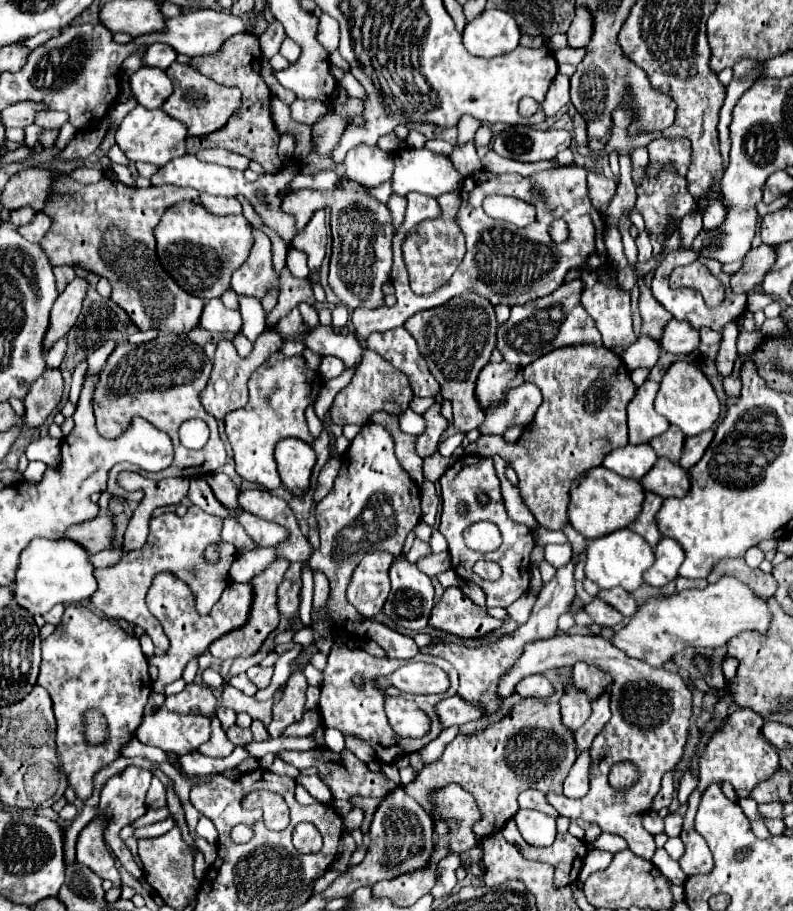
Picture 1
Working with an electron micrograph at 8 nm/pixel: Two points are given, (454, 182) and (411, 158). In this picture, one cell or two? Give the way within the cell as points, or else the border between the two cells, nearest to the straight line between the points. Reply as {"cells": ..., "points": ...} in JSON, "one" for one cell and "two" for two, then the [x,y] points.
{"cells":"one","points":[[433,175]]}

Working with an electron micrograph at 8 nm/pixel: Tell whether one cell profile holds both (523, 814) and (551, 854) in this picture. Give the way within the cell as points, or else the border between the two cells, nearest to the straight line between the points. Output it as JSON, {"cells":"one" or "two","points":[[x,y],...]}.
{"cells":"two","points":[[514,818],[520,835],[530,845],[538,847],[550,846],[556,840],[557,833]]}

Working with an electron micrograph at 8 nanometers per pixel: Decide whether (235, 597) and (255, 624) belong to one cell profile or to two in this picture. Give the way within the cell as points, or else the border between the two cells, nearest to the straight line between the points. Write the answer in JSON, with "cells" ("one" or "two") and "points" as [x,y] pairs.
{"cells":"two","points":[[207,652],[208,647],[214,641],[217,641],[222,635],[229,633],[232,629],[241,627],[246,622],[252,604],[252,588],[249,583]]}

